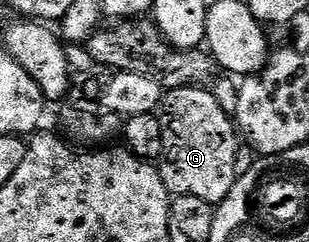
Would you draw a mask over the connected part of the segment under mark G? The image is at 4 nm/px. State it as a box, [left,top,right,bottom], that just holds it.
[157,86,241,205]

